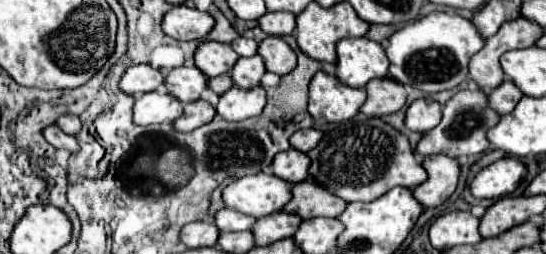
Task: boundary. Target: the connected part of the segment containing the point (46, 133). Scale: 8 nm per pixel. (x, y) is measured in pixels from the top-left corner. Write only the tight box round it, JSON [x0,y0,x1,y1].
[43,125,77,151]

